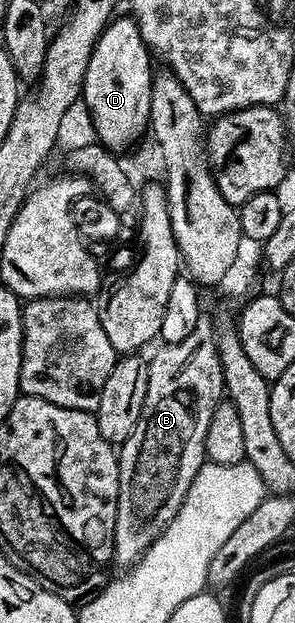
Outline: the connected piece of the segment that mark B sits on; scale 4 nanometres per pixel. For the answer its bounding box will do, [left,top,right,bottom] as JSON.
[113,318,224,565]

